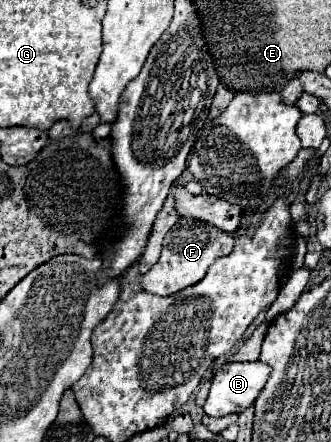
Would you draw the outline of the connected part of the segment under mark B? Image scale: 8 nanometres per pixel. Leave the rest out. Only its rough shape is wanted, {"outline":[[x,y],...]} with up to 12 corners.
{"outline":[[231,362],[215,372],[203,406],[209,416],[255,404],[271,368]]}

